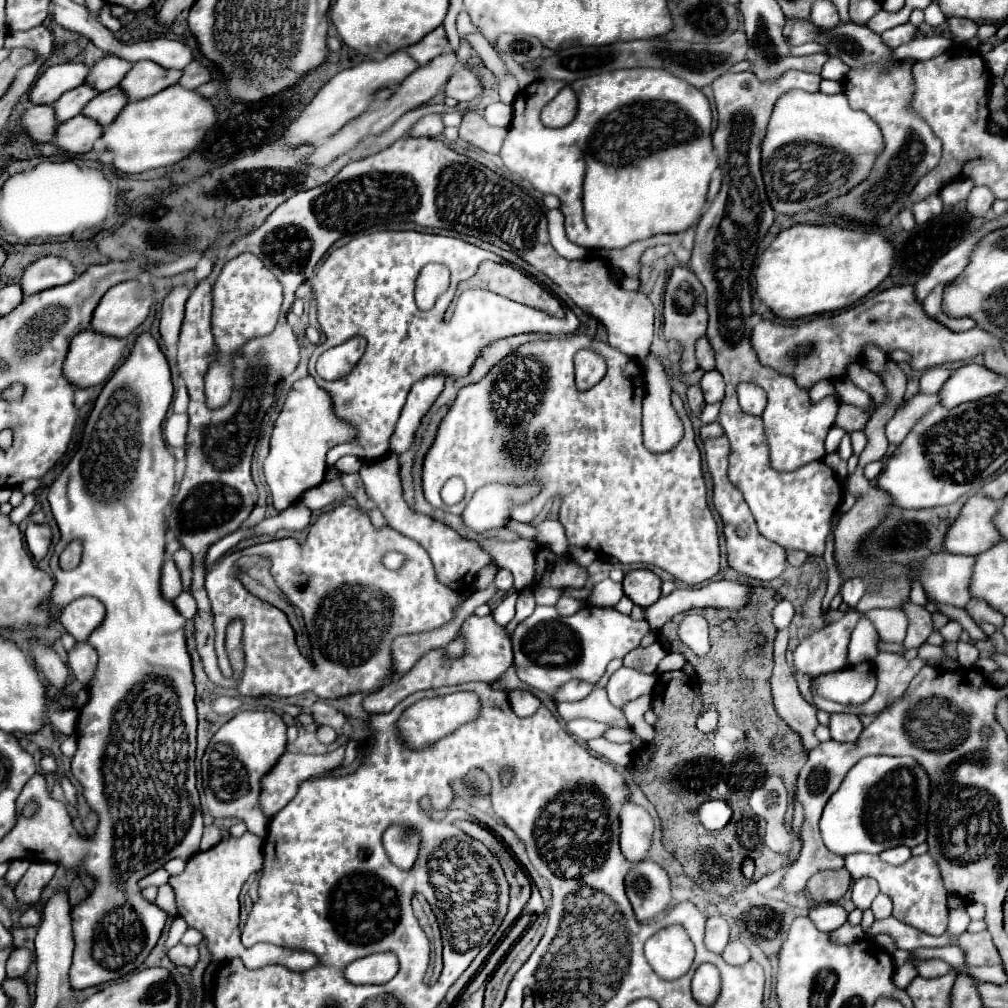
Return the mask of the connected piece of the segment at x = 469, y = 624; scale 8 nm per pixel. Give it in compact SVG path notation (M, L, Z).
M469 616L465 624L461 626L461 634L467 640L467 652L469 656L461 658L447 658L447 656L423 656L407 674L403 674L399 680L383 686L377 692L371 692L363 698L363 710L369 714L383 714L391 712L403 698L417 690L425 688L437 688L437 686L451 686L451 684L463 684L469 680L501 680L507 668L513 664L513 652L511 652L511 640L505 632L505 628L497 626L491 616L479 618Z

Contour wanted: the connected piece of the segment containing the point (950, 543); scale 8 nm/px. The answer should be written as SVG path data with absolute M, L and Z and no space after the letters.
M979 494L971 496L945 534L945 550L965 556L977 556L989 550L999 540L999 532L991 522L995 512L995 500Z

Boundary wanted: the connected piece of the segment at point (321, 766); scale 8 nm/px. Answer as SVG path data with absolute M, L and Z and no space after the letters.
M337 748L329 754L323 754L323 756L305 756L305 754L289 754L285 752L283 758L277 762L277 768L273 768L265 778L263 778L263 794L261 794L261 808L263 808L263 814L267 818L275 816L281 808L285 808L289 804L289 800L295 798L297 790L299 790L299 784L303 780L309 780L309 778L317 778L317 776L323 776L323 774L329 774L333 770L337 770L341 764L343 764L343 754L345 750L343 748Z

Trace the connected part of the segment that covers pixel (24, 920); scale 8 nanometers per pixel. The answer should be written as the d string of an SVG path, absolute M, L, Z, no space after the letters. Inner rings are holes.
M29 908L27 912L23 912L19 922L21 922L21 926L37 926L41 922L41 912L35 908Z

